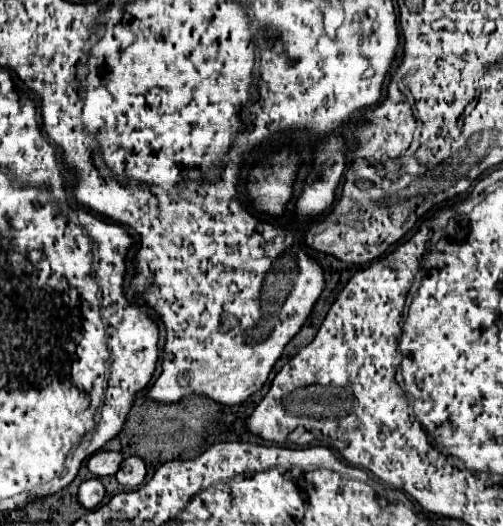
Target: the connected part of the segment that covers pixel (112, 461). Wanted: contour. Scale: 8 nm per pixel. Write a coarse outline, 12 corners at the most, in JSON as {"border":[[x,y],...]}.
{"border":[[96,452],[86,466],[94,476],[116,474],[120,452]]}

